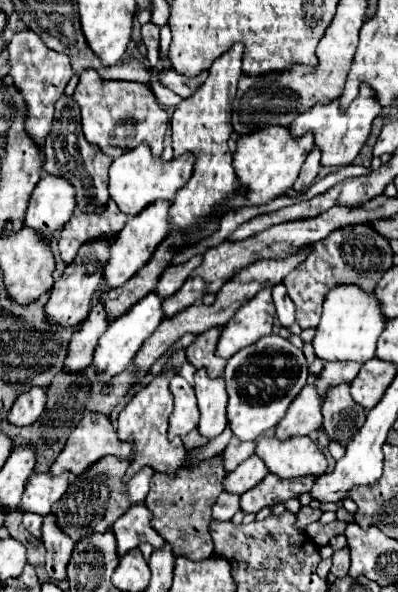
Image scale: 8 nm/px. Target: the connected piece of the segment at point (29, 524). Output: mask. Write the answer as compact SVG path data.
M24 514L24 528L36 540L42 540L42 522L44 522L44 518L38 518L38 514Z

